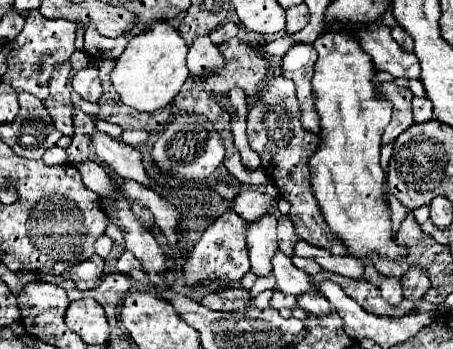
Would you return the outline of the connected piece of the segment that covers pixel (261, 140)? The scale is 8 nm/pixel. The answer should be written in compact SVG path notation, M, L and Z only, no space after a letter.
M280 76L280 78L270 80L264 86L264 90L260 92L260 100L248 112L248 140L250 140L250 148L258 152L258 156L262 158L262 170L270 172L270 180L278 188L280 196L292 204L290 220L294 222L298 236L312 246L326 248L336 256L344 256L346 248L326 228L324 216L310 188L308 158L318 146L318 136L302 128L300 104L298 104L292 80Z

